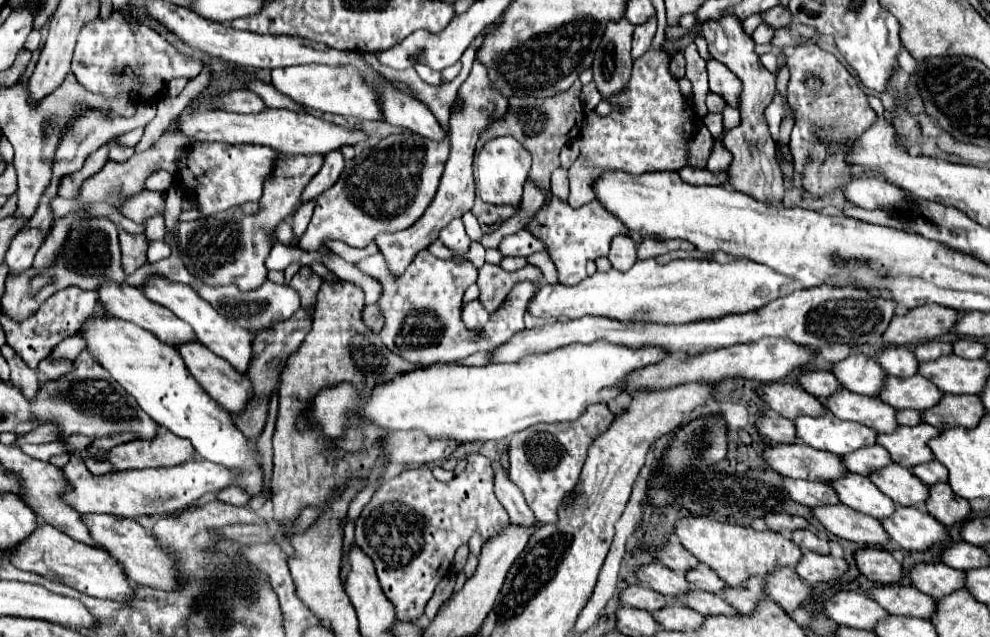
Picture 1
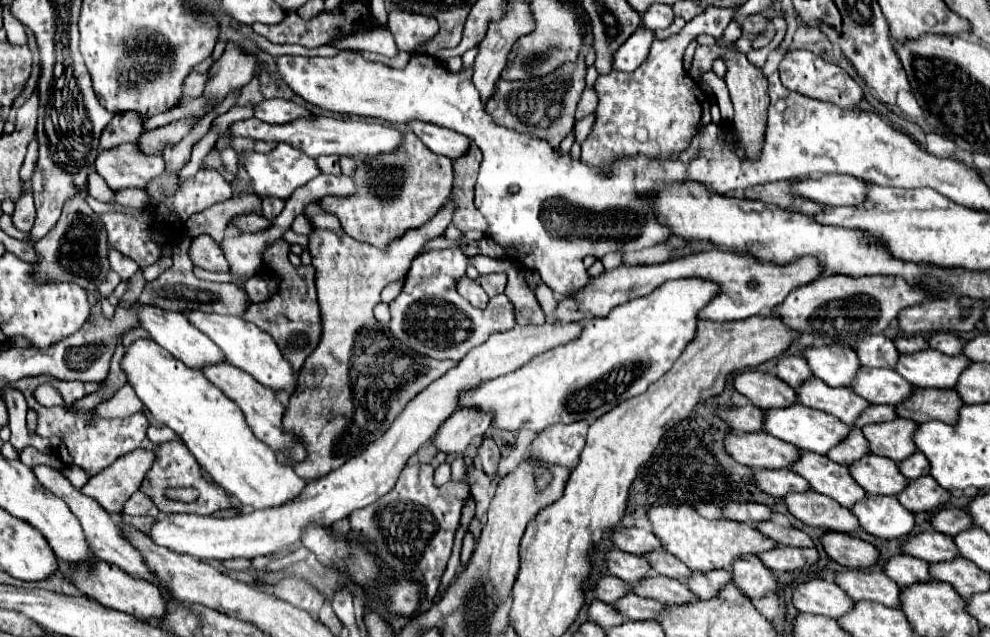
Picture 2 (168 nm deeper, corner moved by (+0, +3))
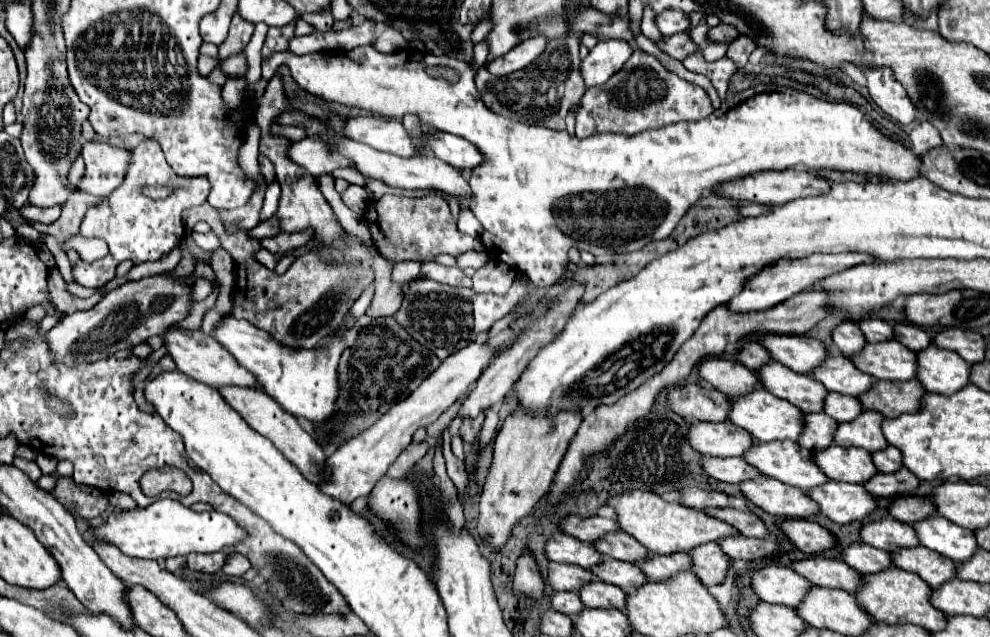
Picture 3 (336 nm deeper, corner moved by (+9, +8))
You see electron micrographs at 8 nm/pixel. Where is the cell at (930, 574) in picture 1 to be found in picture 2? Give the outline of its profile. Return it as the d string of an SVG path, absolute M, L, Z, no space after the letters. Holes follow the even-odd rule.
M897 555L891 557L885 565L883 571L889 579L893 579L899 587L909 587L913 583L923 583L929 581L929 563L909 557L909 555Z

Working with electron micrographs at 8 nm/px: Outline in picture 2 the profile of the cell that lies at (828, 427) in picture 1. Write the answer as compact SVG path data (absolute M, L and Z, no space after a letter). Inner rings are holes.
M793 403L791 407L781 407L781 409L775 409L775 407L765 409L763 413L765 413L763 415L763 427L761 427L763 433L775 435L777 439L791 443L791 445L795 445L803 451L815 451L815 453L821 453L821 455L825 455L831 447L835 447L851 431L849 425L841 423L833 415L827 415L823 411L817 411L817 409L803 407L801 403Z

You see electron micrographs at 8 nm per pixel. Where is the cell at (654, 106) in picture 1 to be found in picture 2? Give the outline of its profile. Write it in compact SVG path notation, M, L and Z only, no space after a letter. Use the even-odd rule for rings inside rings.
M709 7L705 13L689 21L681 33L663 41L655 39L647 61L641 63L635 71L611 71L607 75L599 75L595 83L599 107L595 111L593 129L581 143L581 161L589 163L591 167L605 169L623 155L643 153L649 157L665 157L685 151L699 129L711 123L711 101L683 69L683 53L689 41L701 33L721 39L733 13L735 9Z

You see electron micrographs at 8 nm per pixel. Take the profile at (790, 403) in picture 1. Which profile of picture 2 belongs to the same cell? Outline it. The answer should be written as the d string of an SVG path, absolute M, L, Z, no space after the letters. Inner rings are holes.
M739 371L733 375L733 387L737 393L745 395L759 409L767 407L789 407L795 403L795 391L771 373L761 371Z

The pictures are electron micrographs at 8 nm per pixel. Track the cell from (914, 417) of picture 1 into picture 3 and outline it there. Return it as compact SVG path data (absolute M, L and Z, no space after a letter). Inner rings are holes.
M830 392L826 398L826 414L836 418L836 422L852 422L864 412L858 398L848 398L844 394Z

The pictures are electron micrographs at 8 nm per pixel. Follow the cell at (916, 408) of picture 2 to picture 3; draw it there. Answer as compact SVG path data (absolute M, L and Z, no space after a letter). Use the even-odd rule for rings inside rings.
M920 380L876 382L868 394L860 396L860 402L864 410L876 410L886 418L896 418L900 414L916 414L924 394L926 388Z

